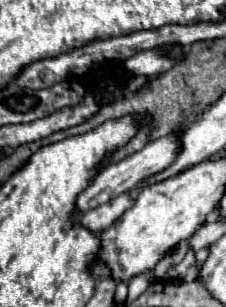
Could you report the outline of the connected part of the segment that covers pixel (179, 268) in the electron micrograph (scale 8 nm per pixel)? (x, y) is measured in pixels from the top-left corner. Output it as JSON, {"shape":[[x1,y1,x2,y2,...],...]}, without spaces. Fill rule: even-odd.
{"shape":[[189,251,187,257,179,265,175,265,175,267,171,267,167,271,167,279,175,281,175,283,191,283,191,281,197,279,197,275,199,275,199,271,197,271,197,263,195,263,195,253,193,251]]}

